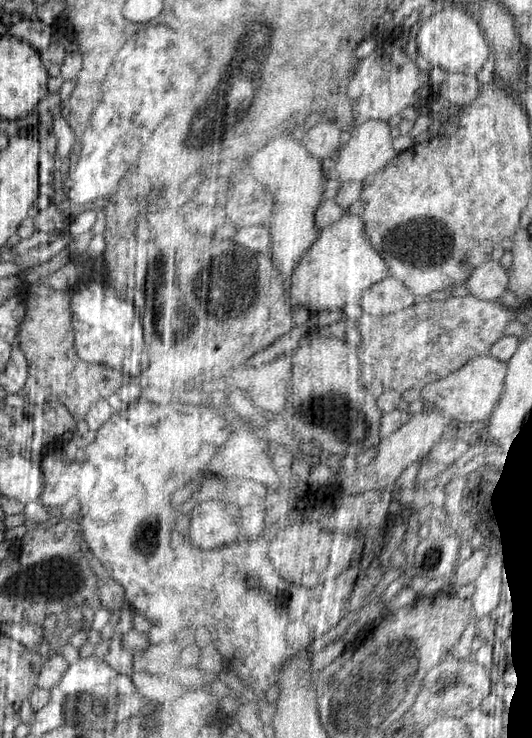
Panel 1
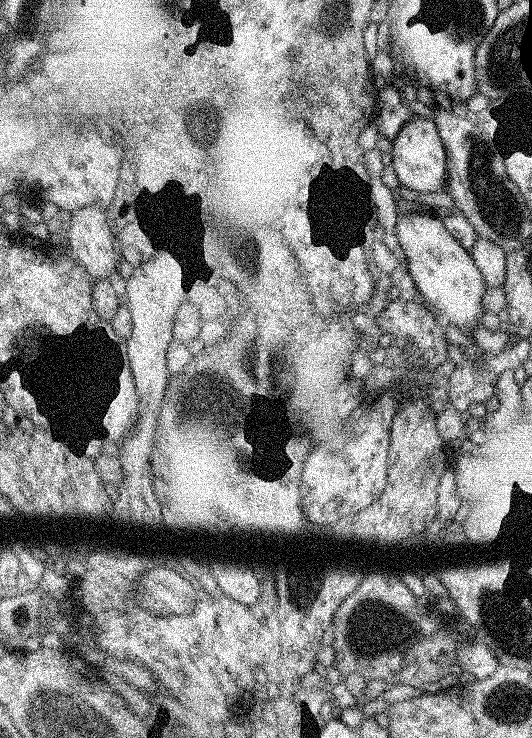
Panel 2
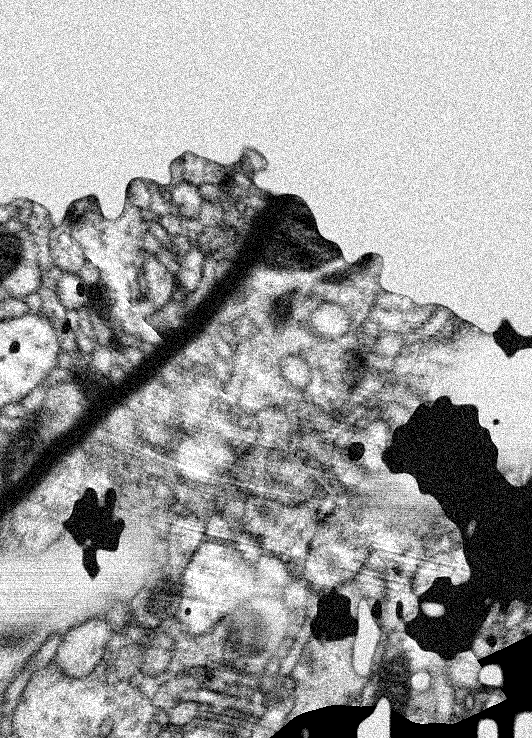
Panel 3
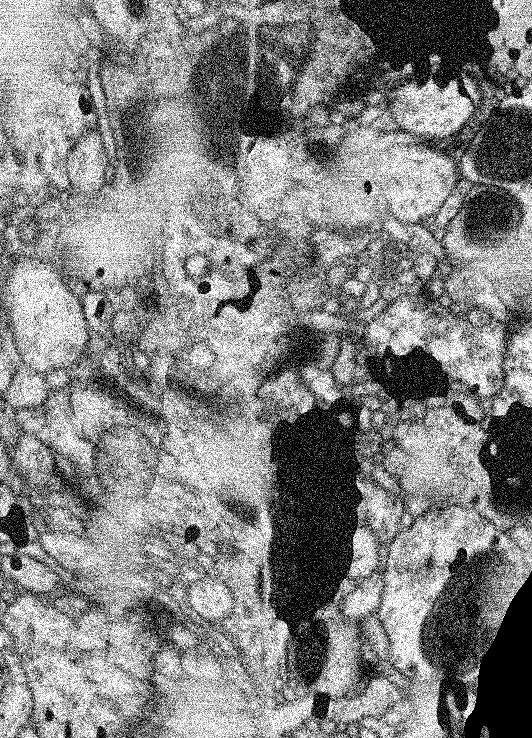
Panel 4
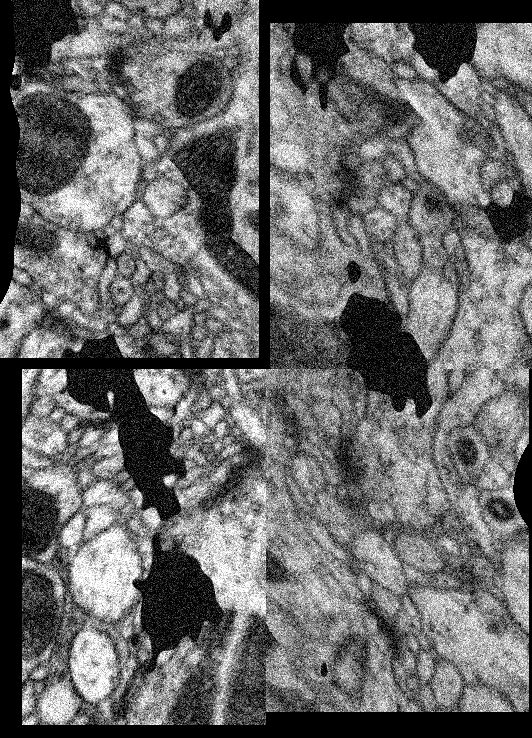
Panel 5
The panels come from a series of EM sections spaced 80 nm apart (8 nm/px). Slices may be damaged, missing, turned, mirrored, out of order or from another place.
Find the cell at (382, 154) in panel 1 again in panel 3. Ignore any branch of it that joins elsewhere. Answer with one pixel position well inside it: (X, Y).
(81, 651)

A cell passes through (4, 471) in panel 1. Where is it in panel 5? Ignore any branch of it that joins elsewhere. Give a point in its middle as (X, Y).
(161, 196)

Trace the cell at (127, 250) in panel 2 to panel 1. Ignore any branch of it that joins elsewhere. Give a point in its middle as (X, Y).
(322, 141)

